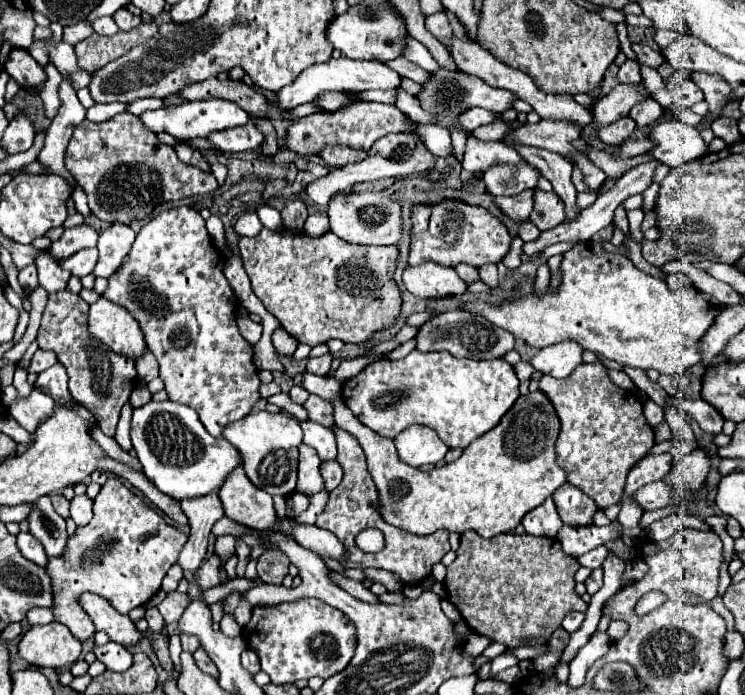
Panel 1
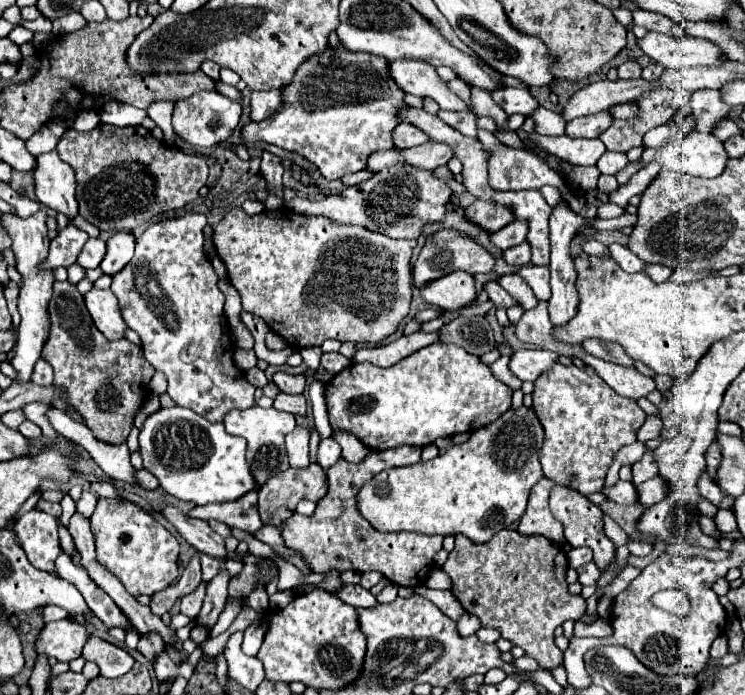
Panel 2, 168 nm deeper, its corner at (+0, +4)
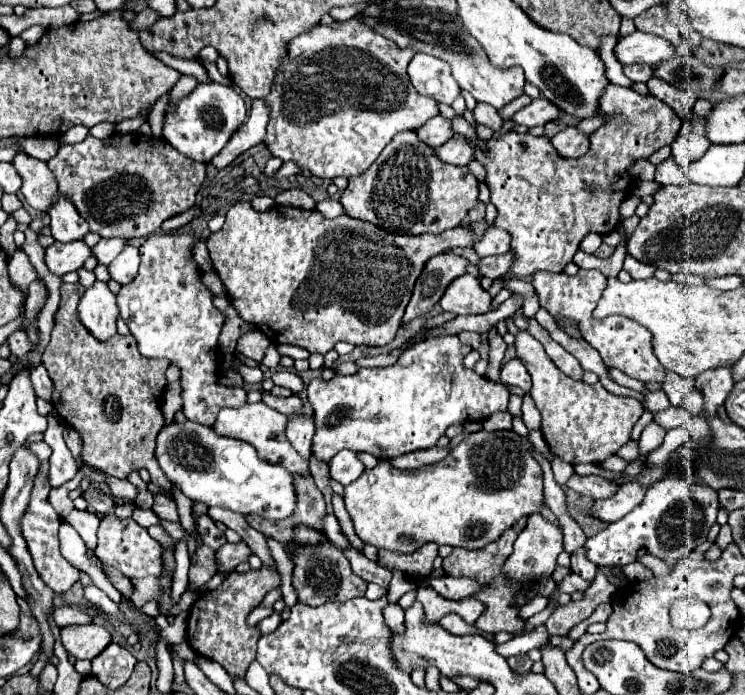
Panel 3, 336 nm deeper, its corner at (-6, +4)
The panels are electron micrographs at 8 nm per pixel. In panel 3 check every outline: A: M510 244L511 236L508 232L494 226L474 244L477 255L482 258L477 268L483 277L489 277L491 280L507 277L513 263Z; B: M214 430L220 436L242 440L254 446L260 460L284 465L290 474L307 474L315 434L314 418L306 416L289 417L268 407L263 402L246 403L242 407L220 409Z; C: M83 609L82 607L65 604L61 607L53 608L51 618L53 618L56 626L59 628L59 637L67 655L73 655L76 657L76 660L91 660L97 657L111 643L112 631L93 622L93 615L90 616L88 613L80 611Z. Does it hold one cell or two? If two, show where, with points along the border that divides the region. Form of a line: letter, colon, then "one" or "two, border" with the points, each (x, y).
A: two, border (510, 250), (508, 249), (505, 252), (491, 254), (482, 258)
B: two, border (290, 417), (285, 426), (285, 437), (289, 444), (304, 459), (308, 460)
C: two, border (92, 622), (66, 624), (59, 628)

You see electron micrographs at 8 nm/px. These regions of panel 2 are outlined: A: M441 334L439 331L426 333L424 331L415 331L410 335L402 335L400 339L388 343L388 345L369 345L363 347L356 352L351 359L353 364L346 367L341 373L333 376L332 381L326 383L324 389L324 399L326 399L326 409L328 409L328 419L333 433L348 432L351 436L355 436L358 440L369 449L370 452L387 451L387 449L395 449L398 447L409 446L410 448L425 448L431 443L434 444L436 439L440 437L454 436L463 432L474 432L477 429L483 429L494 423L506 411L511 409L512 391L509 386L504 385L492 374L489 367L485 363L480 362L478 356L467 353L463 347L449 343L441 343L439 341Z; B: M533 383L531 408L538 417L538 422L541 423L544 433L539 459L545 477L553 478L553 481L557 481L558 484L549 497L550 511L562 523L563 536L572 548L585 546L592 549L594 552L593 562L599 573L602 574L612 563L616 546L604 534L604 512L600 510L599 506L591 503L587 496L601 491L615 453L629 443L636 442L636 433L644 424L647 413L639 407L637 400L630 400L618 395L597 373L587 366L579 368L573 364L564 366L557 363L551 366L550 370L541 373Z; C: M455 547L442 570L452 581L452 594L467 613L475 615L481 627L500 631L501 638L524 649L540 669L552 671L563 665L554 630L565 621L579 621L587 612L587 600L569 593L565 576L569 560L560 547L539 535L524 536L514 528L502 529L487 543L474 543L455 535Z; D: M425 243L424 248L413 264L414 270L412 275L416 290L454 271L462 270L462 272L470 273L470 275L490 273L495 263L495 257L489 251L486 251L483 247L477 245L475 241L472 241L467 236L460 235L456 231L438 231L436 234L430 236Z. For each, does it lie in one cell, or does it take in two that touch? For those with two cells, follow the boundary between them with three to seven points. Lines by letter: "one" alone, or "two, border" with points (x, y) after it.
A: two, border (438, 339), (390, 366), (377, 366), (367, 361), (353, 363)
B: two, border (558, 485), (574, 488), (586, 496)
C: one
D: one

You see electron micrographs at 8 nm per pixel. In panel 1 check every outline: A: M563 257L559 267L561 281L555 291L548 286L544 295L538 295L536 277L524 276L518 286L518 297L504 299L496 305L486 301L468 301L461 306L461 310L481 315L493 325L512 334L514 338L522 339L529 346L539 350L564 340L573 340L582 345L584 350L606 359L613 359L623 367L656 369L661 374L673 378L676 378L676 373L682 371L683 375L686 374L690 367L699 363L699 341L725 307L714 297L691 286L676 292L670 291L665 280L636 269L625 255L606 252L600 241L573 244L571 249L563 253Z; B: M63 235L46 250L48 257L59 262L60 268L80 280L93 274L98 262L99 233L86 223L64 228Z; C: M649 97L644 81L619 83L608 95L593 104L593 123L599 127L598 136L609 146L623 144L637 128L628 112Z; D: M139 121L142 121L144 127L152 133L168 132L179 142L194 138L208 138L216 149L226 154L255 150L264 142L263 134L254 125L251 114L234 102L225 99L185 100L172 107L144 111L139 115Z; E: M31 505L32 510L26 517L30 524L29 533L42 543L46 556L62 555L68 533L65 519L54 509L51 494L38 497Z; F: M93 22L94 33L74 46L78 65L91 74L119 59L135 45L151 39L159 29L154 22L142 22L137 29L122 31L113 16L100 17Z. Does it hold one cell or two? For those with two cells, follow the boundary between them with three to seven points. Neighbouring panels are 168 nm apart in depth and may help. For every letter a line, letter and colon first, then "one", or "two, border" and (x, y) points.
A: one
B: two, border (96, 247), (80, 248), (58, 261)
C: two, border (627, 116), (619, 117), (599, 128)
D: two, border (251, 120), (240, 126), (213, 130), (207, 137)
E: one
F: two, border (120, 30), (113, 35), (103, 35), (94, 32)

